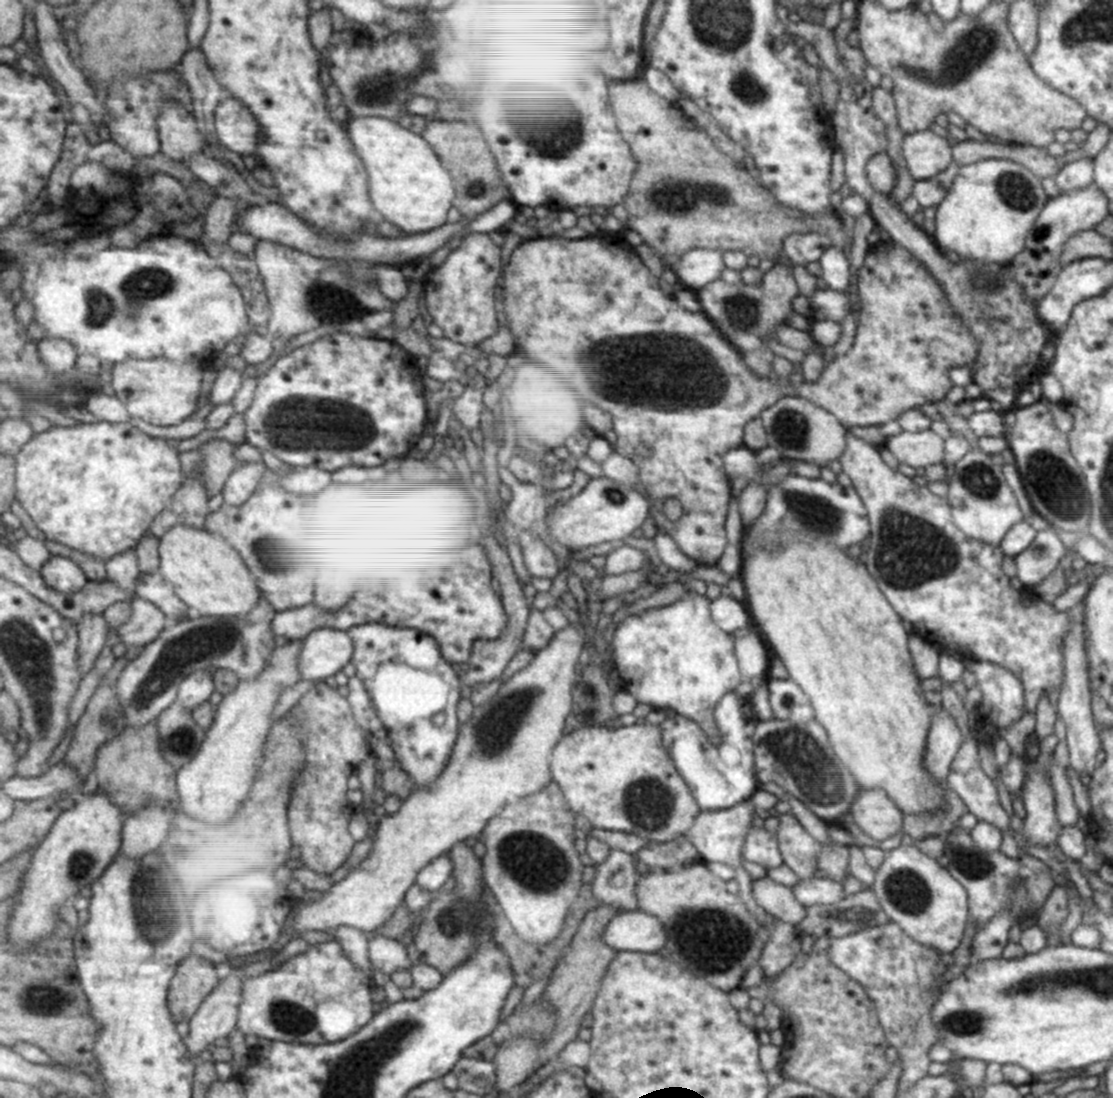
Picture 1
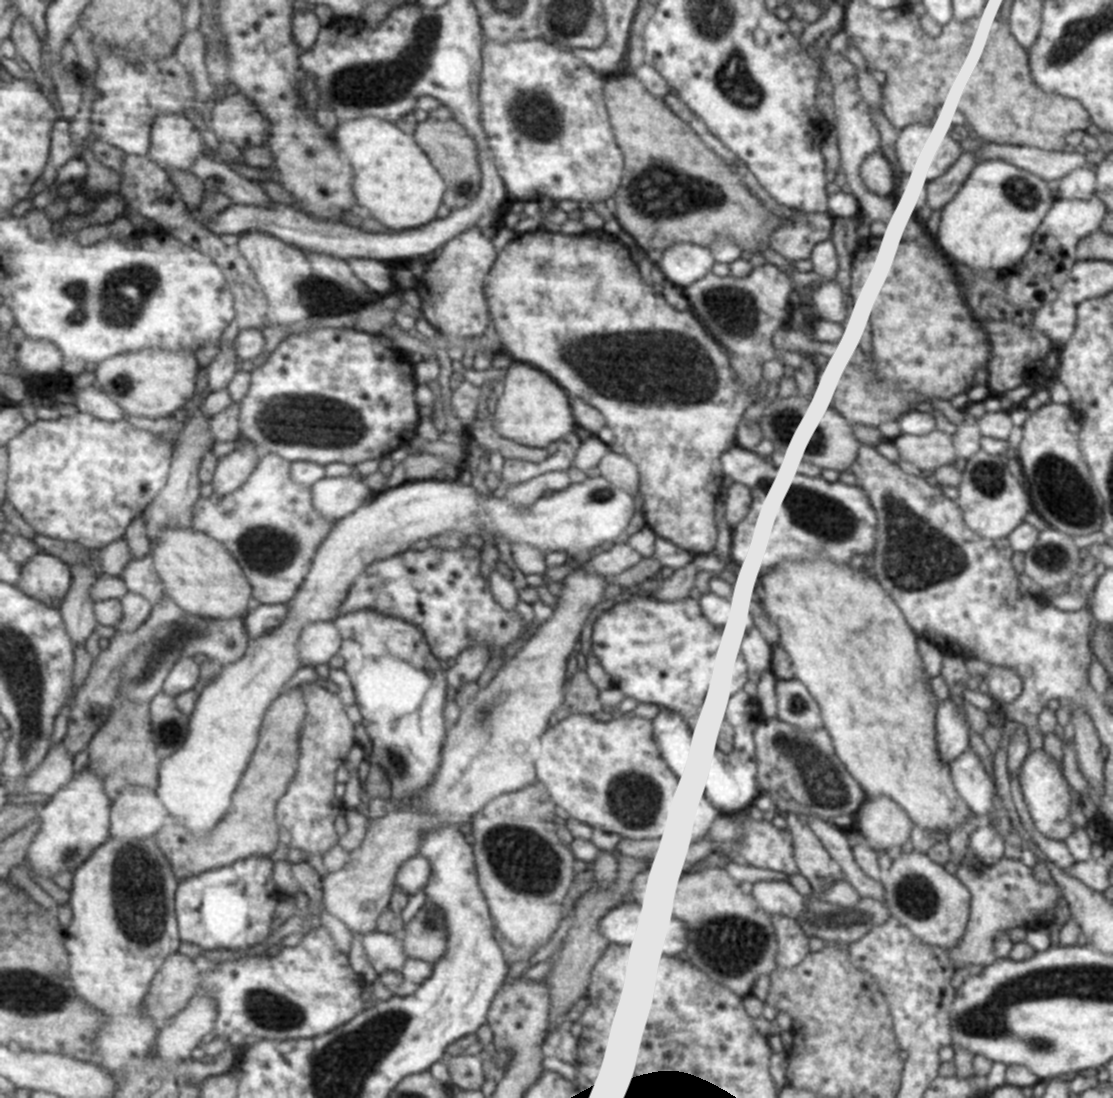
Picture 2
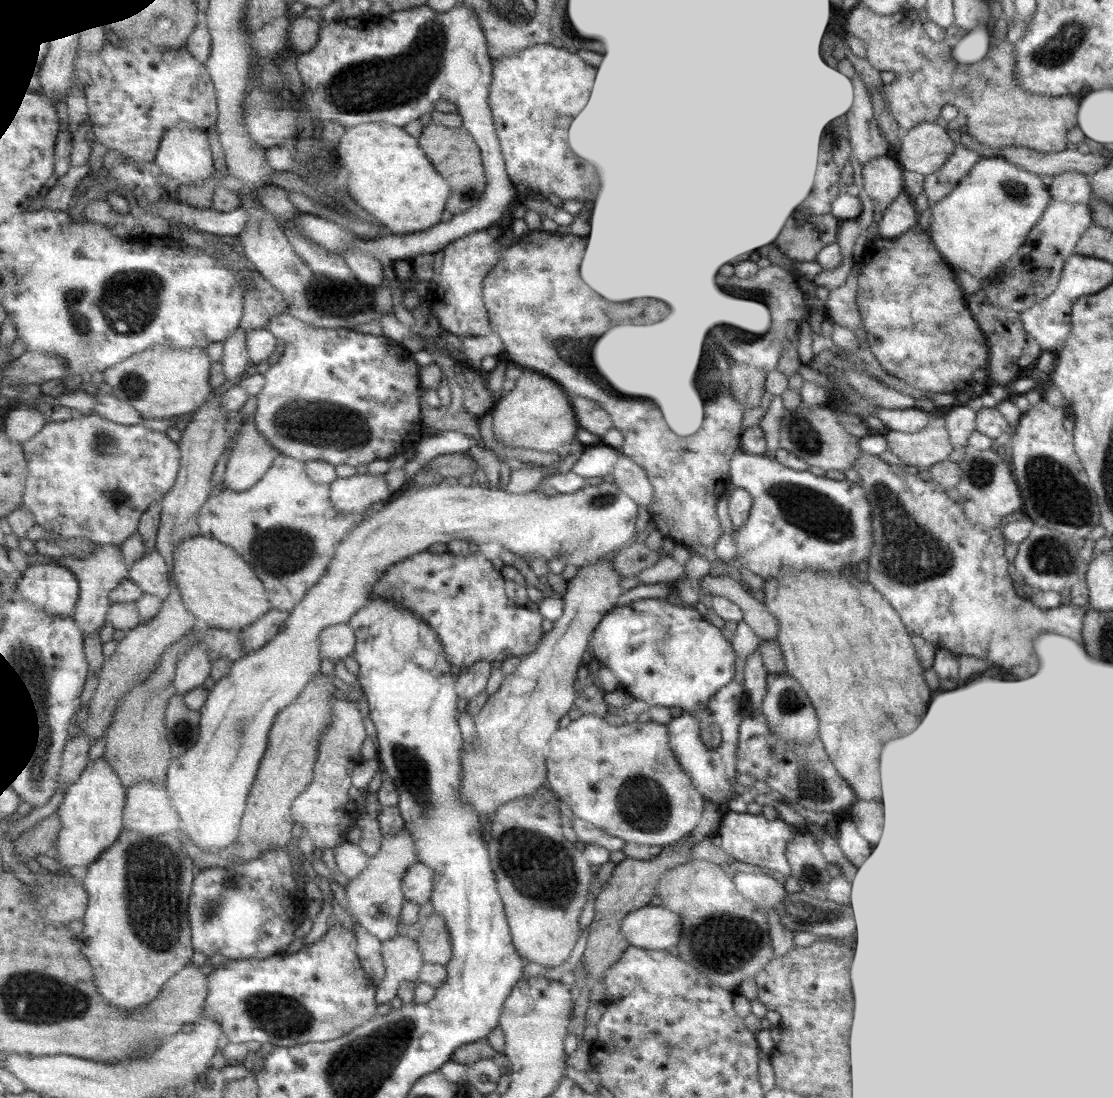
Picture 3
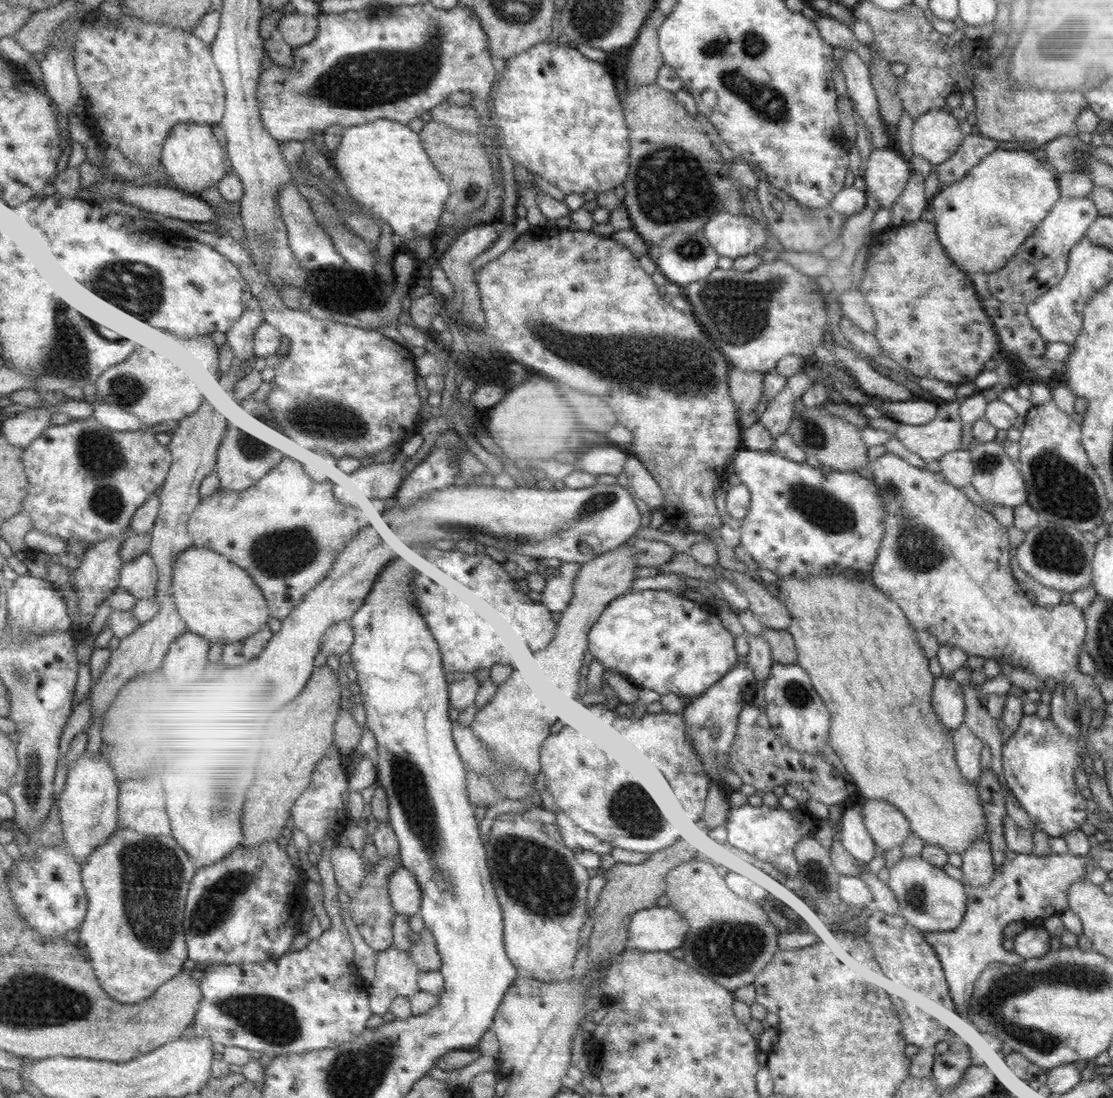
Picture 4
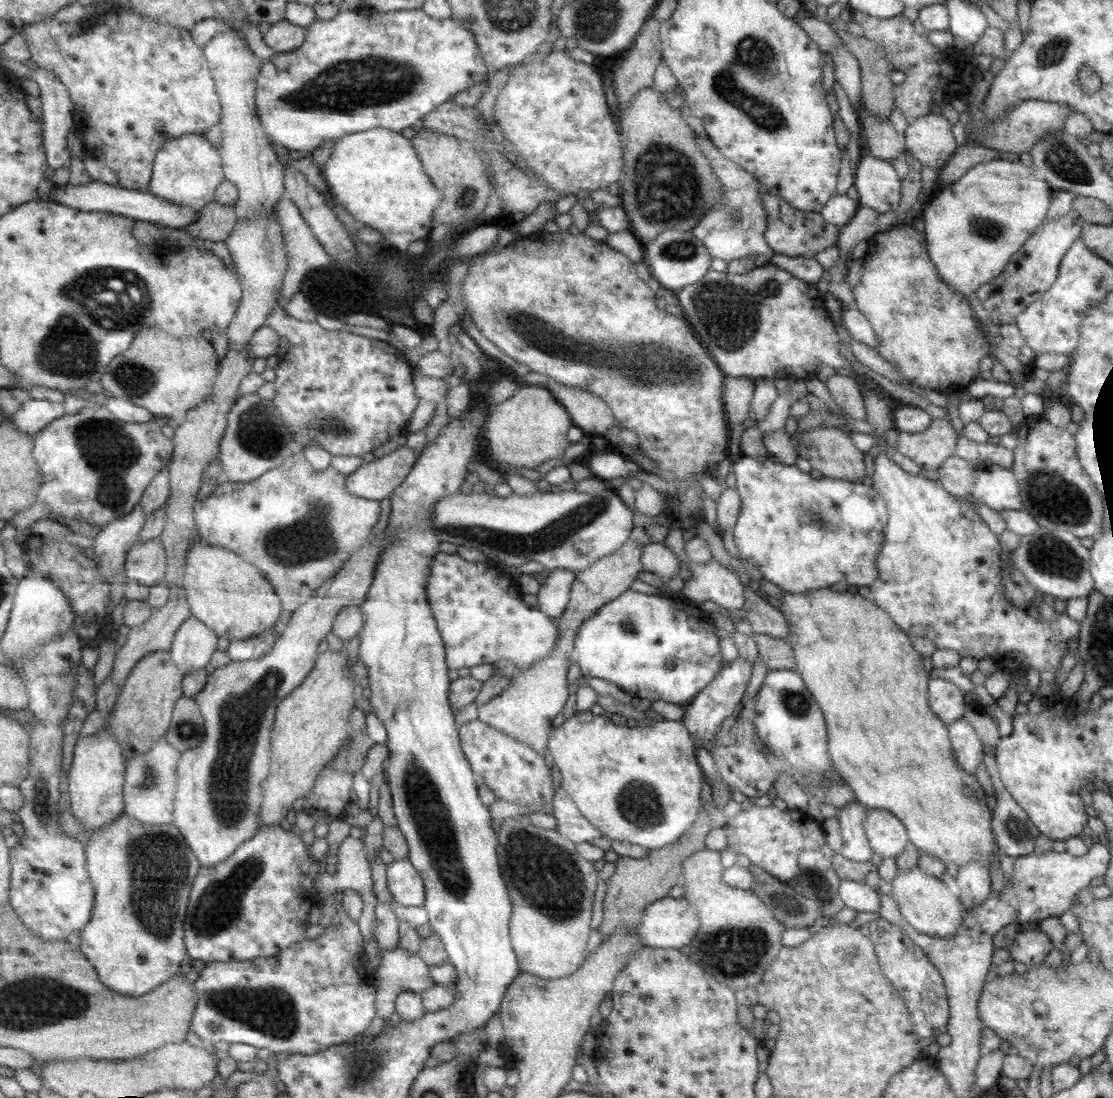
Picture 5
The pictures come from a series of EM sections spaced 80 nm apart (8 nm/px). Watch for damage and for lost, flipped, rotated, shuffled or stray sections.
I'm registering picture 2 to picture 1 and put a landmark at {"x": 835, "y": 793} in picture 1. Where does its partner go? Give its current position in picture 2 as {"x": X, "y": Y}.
{"x": 843, "y": 796}

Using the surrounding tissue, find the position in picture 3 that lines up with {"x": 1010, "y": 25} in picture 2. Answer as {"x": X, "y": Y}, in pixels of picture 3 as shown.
{"x": 1006, "y": 23}

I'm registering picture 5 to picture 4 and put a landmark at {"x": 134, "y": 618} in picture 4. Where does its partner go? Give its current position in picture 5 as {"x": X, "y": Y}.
{"x": 142, "y": 609}

